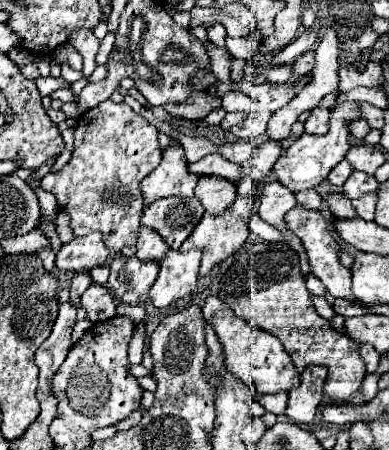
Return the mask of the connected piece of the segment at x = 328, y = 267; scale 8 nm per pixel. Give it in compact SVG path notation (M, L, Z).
M296 204L286 216L284 222L288 226L288 230L292 230L304 244L306 252L308 252L308 260L312 266L312 274L326 286L328 294L332 294L334 298L346 298L346 300L356 300L352 290L350 290L350 282L352 282L352 274L348 268L344 268L340 264L340 254L342 254L342 246L340 242L334 238L334 218L324 216L320 210L308 210L300 204Z

